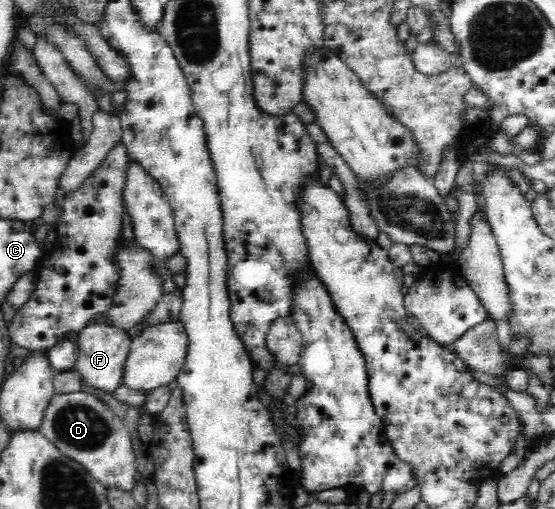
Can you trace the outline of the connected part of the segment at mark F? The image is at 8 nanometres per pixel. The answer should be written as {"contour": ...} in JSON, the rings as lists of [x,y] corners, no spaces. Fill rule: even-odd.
{"contour":[[[101,316],[90,321],[84,330],[78,332],[76,345],[79,355],[72,370],[78,373],[81,381],[86,381],[94,389],[114,393],[123,384],[124,363],[130,352],[131,340],[128,338],[127,330],[110,327]]]}

